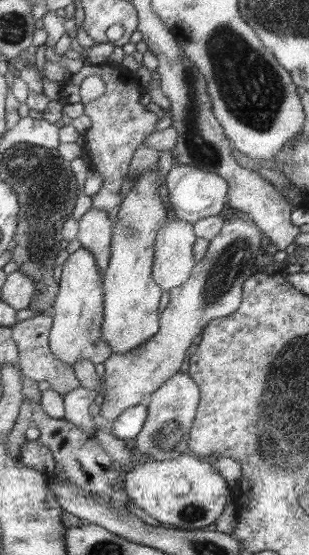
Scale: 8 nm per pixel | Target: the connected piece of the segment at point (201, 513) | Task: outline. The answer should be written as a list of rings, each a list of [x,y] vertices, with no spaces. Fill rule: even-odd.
[[[191,452],[173,460],[150,459],[136,465],[125,478],[129,498],[163,526],[175,529],[209,527],[231,500],[227,482],[217,474],[213,461],[207,463]]]

